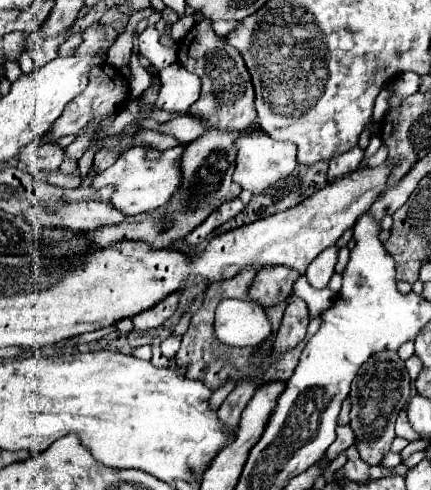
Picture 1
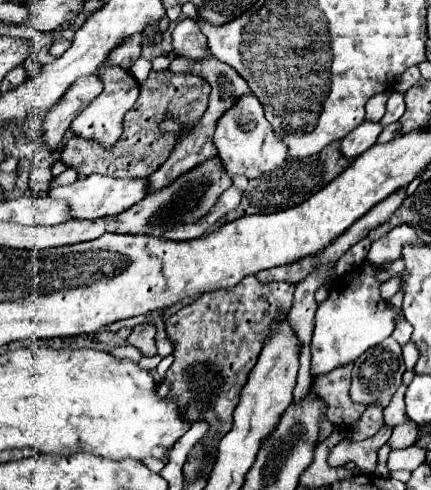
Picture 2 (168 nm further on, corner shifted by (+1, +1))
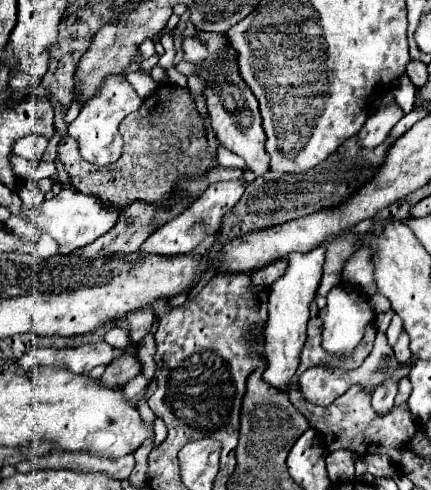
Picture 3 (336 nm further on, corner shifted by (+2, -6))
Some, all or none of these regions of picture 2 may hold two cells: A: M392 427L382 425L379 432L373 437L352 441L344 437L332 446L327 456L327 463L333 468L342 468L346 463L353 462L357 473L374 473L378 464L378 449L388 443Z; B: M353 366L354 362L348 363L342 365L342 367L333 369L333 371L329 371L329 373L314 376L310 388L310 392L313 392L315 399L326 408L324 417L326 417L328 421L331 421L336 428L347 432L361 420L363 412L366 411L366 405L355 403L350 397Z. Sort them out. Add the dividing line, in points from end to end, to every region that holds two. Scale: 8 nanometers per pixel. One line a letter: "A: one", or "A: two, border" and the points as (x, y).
A: one
B: one

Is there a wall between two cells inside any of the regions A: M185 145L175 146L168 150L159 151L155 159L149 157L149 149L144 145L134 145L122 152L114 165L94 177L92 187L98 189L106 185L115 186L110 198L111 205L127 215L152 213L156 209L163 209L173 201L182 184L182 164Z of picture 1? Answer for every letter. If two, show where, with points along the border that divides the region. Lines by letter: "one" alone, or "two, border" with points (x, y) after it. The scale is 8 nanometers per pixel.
A: one

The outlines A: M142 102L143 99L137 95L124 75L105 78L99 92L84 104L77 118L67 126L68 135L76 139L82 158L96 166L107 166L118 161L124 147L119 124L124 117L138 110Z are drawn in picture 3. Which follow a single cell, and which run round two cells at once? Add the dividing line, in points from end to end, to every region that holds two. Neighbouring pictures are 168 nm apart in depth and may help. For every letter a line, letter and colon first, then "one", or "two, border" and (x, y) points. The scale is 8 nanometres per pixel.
A: one

